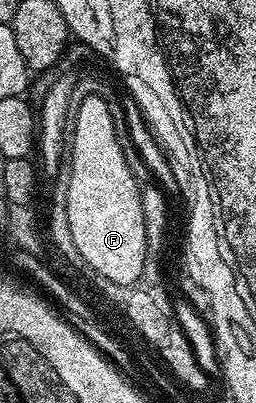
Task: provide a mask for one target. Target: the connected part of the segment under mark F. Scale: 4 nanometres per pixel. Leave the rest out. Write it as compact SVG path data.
M91 94L81 100L71 118L74 130L71 172L69 173L69 191L63 203L63 210L70 221L72 239L83 260L99 276L105 276L114 284L132 286L140 282L144 271L147 250L147 235L144 231L143 209L140 203L142 187L131 174L123 149L120 148L119 136L111 122L108 104L99 94Z

